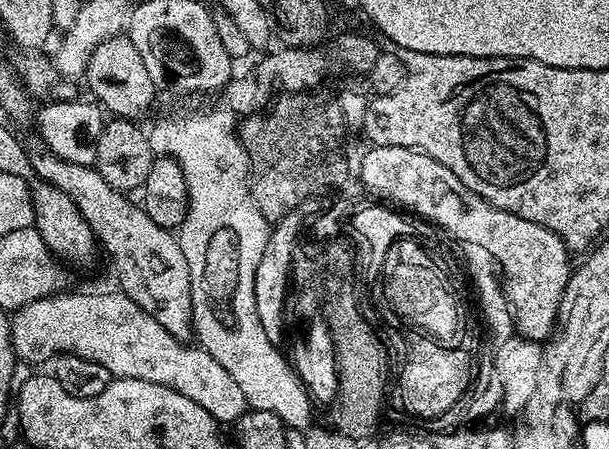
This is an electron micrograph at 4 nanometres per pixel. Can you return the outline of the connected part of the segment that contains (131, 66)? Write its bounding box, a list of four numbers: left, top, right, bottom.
[84,33,157,120]

